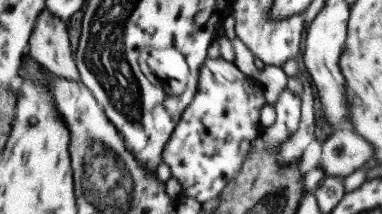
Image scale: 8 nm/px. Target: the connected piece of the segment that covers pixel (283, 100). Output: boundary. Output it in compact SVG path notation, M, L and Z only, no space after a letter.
M287 88L281 90L273 104L275 112L274 123L265 129L261 135L265 148L275 148L286 138L297 131L300 122L300 96L295 96Z

